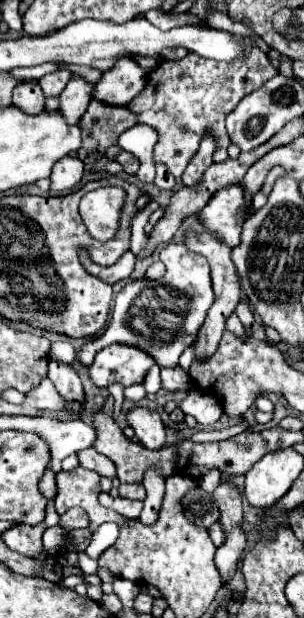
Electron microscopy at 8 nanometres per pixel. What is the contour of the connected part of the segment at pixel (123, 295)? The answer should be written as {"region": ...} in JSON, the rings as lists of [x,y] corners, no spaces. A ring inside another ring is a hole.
{"region":[[[170,242],[160,252],[160,260],[166,264],[166,274],[158,282],[134,280],[126,284],[114,298],[114,314],[106,332],[84,344],[78,350],[78,360],[86,366],[94,362],[94,356],[112,342],[124,342],[148,350],[156,358],[158,366],[174,366],[188,344],[196,338],[208,308],[214,302],[214,290],[210,280],[210,266],[204,256],[190,252],[184,244]]]}

